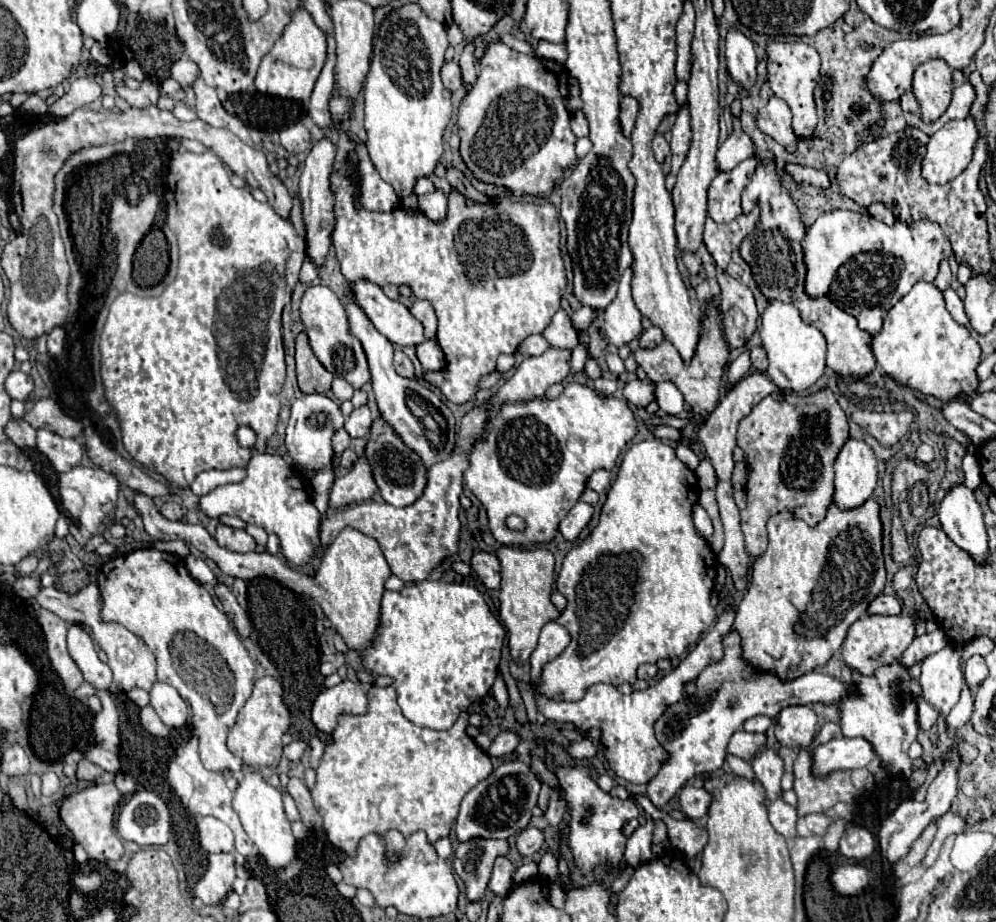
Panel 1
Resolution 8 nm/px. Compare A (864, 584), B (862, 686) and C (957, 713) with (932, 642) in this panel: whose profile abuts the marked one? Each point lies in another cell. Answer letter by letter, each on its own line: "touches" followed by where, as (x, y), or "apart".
A: apart
B: touches (903, 664)
C: apart

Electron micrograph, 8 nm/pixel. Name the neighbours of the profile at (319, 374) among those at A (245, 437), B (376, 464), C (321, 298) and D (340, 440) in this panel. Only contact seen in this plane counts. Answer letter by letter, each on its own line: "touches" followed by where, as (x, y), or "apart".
A: apart
B: apart
C: touches (316, 357)
D: apart

